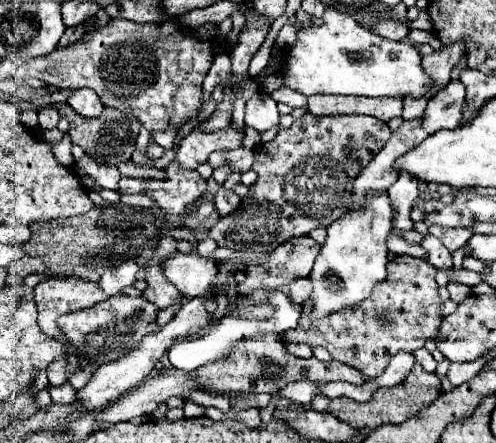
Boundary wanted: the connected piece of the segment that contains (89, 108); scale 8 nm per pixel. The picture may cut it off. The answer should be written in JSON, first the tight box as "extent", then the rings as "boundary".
{"extent":[68,88,104,118],"boundary":[[[88,88],[76,90],[68,98],[68,104],[76,114],[80,114],[84,118],[98,118],[102,114],[102,110],[104,110],[100,98],[96,98],[96,94],[92,94],[92,90],[88,90]]]}

